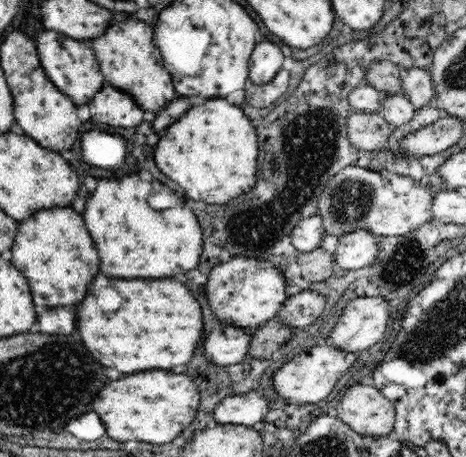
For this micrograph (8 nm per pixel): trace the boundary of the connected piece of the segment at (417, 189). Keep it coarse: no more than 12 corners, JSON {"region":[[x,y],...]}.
{"region":[[347,167],[317,204],[325,234],[403,236],[434,219],[431,188]]}

